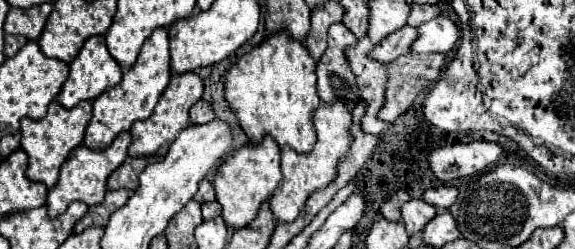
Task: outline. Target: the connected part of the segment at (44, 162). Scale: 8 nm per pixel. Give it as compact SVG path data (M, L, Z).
M57 100L51 102L47 116L41 120L23 118L21 120L21 148L29 154L29 168L27 176L35 182L43 182L47 188L53 188L59 180L59 168L71 154L75 146L83 142L85 128L91 120L93 104L91 102L79 102L75 108L65 108Z

